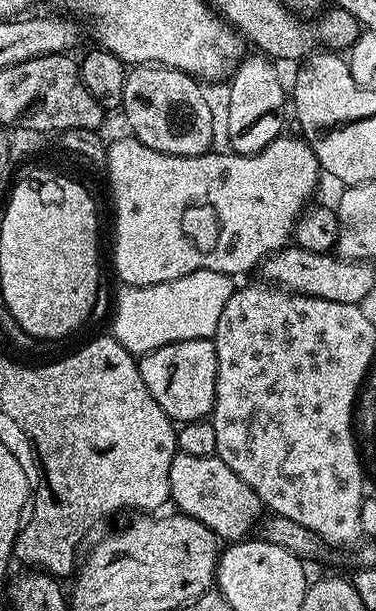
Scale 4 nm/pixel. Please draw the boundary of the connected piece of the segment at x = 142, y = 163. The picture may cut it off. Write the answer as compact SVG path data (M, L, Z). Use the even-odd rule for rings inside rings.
M125 135L119 141L110 141L104 162L104 170L110 176L110 193L114 196L114 269L118 272L119 282L122 285L155 285L156 283L168 283L172 279L180 279L184 275L192 275L192 271L211 269L217 273L239 275L249 269L257 270L262 262L271 253L277 253L279 249L286 248L288 242L294 237L294 226L298 224L298 218L311 204L310 196L318 185L320 170L318 160L314 154L314 146L310 145L301 136L289 137L283 135L277 137L268 147L264 147L258 153L201 153L195 157L181 157L180 155L168 155L160 151L152 151L152 147L144 147L144 143L134 140L133 136Z

